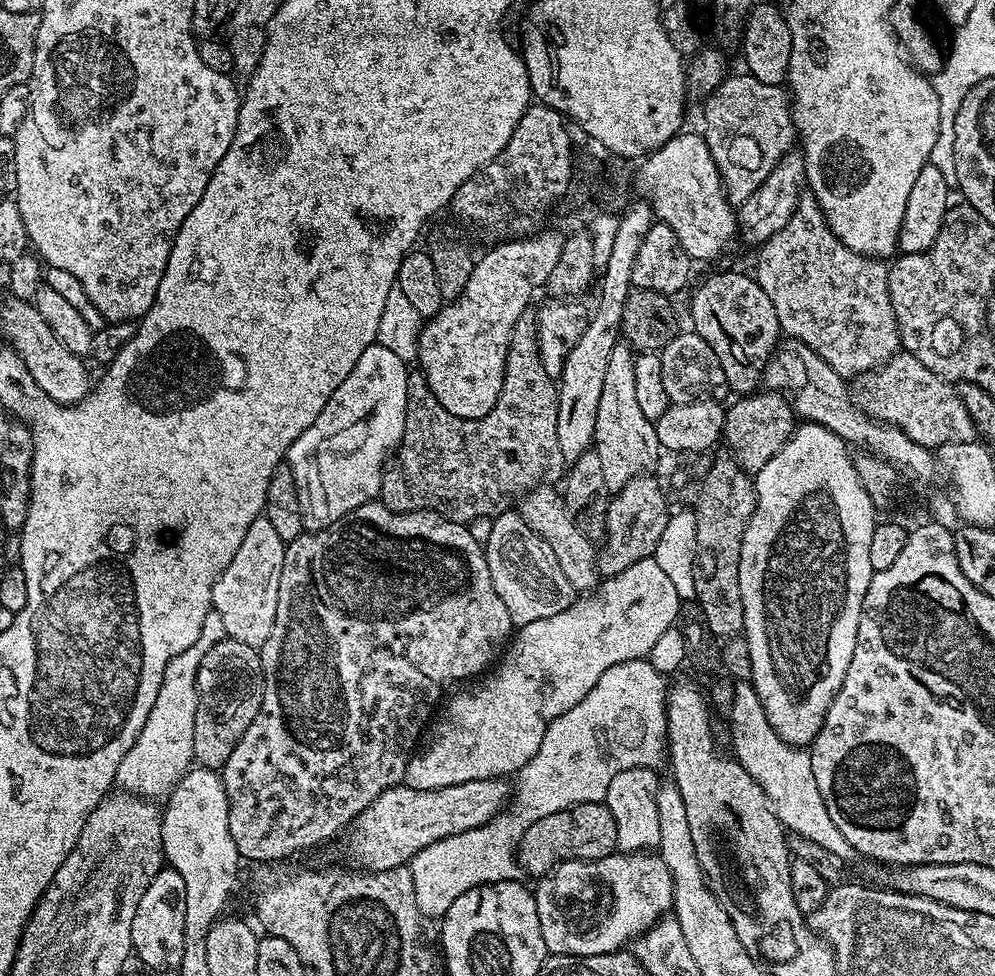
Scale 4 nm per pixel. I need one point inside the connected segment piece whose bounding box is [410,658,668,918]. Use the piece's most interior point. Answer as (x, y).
(621, 724)

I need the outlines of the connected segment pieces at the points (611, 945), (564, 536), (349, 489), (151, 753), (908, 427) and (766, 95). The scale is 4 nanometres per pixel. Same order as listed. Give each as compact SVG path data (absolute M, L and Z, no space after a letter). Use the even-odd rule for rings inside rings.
M648 850L631 854L613 854L597 860L562 860L547 876L539 877L537 884L540 885L535 885L534 895L538 906L538 922L542 926L542 942L546 942L549 953L554 956L593 956L621 951L627 945L624 944L627 940L628 943L635 941L636 937L654 927L657 920L667 917L672 912L672 875L660 855Z
M541 486L523 493L518 511L543 540L550 542L554 558L558 558L558 566L562 566L562 574L566 574L573 593L587 594L599 585L602 577L596 567L597 545L584 537L584 528L572 517L563 495L555 487Z
M366 346L322 414L290 446L286 463L300 494L305 529L330 526L379 497L386 461L404 433L409 371L405 360L386 346Z
M214 610L206 618L202 634L198 634L194 646L182 650L182 654L178 654L166 666L166 674L162 674L162 686L158 688L158 698L154 698L154 710L150 710L146 726L142 726L134 746L126 750L126 758L122 758L118 766L115 787L121 793L141 798L167 797L184 773L193 767L194 714L198 710L198 666L202 666L202 658L206 658L206 653L225 639L224 623L219 612Z
M901 350L879 368L855 377L850 391L865 414L885 424L893 424L924 448L935 450L943 444L977 443L974 421L966 406L962 406L956 384L943 380L908 352Z
M729 74L703 101L702 135L720 171L720 182L728 203L739 206L766 182L774 166L793 147L797 139L792 121L792 101L787 87L758 82L758 78Z

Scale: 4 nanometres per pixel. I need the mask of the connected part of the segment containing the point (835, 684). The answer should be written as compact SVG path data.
M804 422L793 431L793 434L762 466L760 472L755 473L756 509L746 526L746 534L742 538L742 554L738 562L738 586L742 586L742 606L744 607L743 637L750 646L750 662L752 663L751 683L761 699L762 708L766 712L770 726L787 744L797 746L811 745L812 739L820 733L826 718L826 710L830 710L830 702L838 694L842 682L846 678L846 669L850 666L850 658L854 658L854 642L858 638L858 622L862 610L862 598L866 598L866 590L872 581L872 567L870 566L870 538L874 538L874 530L878 523L877 505L872 503L870 494L862 486L858 478L856 461L850 455L849 445L843 438L834 434L821 424Z

